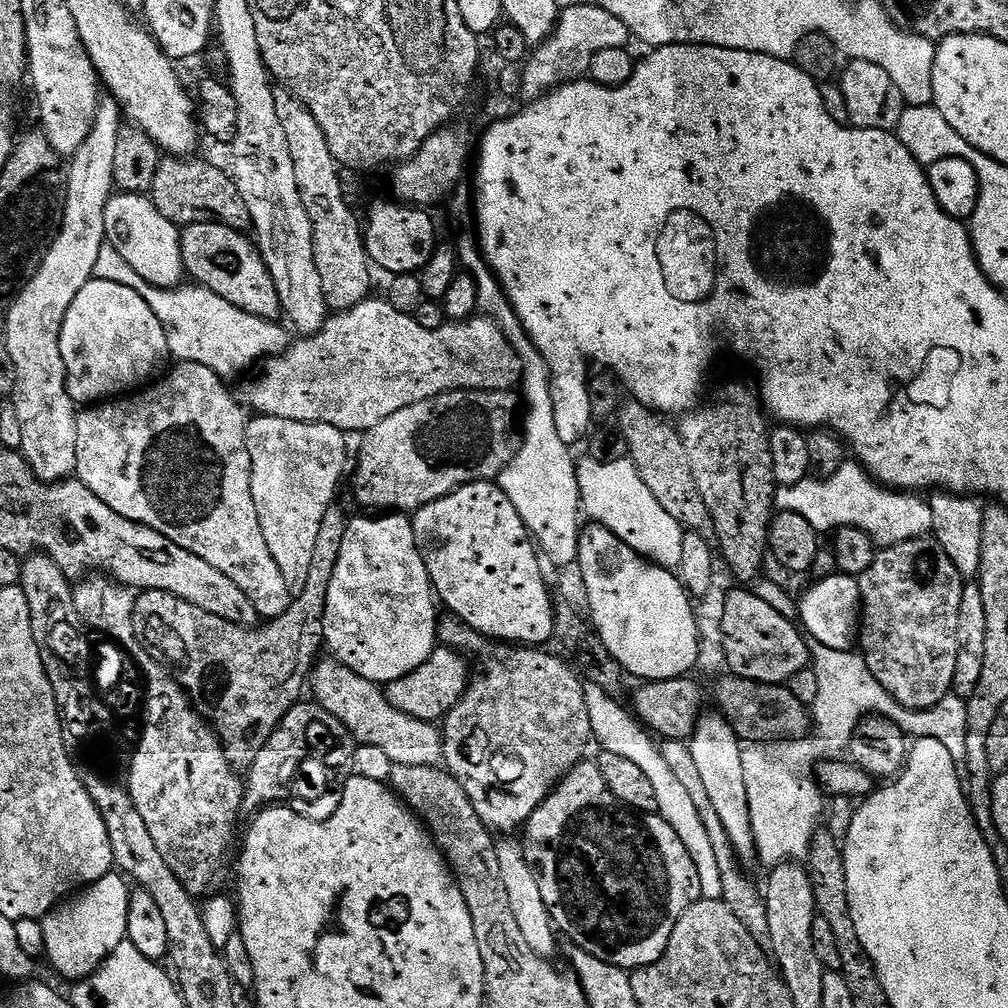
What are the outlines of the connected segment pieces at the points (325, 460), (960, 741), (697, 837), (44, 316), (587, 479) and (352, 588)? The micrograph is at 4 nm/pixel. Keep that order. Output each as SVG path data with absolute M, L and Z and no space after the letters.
M259 414L253 415L248 422L246 446L250 450L252 493L258 522L262 526L262 538L266 538L266 546L270 546L270 554L274 562L278 562L278 570L282 570L282 578L286 581L286 590L290 590L293 598L306 590L318 529L322 526L326 510L333 507L335 500L332 499L340 488L344 467L350 464L348 444L344 440L347 440L345 433L329 424L307 424Z
M827 650L828 665L825 668L815 669L818 676L818 698L810 705L810 715L814 727L809 735L787 742L756 742L744 748L744 773L746 773L746 786L750 794L750 816L752 818L752 833L756 838L756 855L759 863L768 864L769 869L777 868L785 862L807 861L811 851L812 842L816 839L818 829L821 827L820 819L824 816L824 800L826 792L817 783L814 769L821 761L835 760L843 757L849 751L852 736L856 727L866 716L885 716L899 726L909 737L934 738L950 750L956 765L963 765L966 761L966 710L967 699L963 696L949 694L942 698L932 708L903 708L891 694L870 674L870 666L866 666L863 655L859 651Z
M585 683L584 697L586 698L586 710L590 710L590 726L595 743L600 743L599 747L605 752L630 758L630 761L642 770L642 774L650 778L650 783L654 786L654 794L660 803L658 815L666 822L670 822L670 826L674 826L674 834L682 838L682 846L686 846L690 858L694 858L694 866L698 870L701 897L721 899L718 858L714 858L714 846L710 846L710 834L706 832L706 826L702 824L702 818L694 806L694 798L690 798L682 782L674 778L674 770L666 766L657 741L649 735L645 726L627 707L620 708L622 704L619 699L610 698L601 687Z
M111 98L101 99L96 106L96 117L90 134L82 142L82 146L78 146L78 150L72 155L66 168L68 193L60 232L53 238L48 253L42 258L34 278L30 278L30 282L11 301L7 309L9 310L8 321L6 321L8 345L16 371L14 403L18 410L18 419L22 421L22 446L19 451L34 470L36 477L45 482L67 480L76 470L78 406L70 398L66 386L68 375L66 366L62 362L60 331L62 322L66 318L66 310L70 310L70 302L74 302L74 298L78 298L78 290L82 290L82 286L86 286L94 278L94 262L98 262L98 250L102 250L102 246L106 243L104 214L106 202L114 195L114 149L118 147L121 127L122 113L118 101Z
M591 458L581 459L576 465L578 490L582 512L589 521L606 526L626 546L630 546L645 560L669 570L679 569L682 562L682 538L685 529L662 506L658 506L658 498L650 494L646 482L625 458L618 462L598 462Z
M360 514L357 518L349 519L346 538L342 538L342 554L338 554L338 566L334 566L334 578L330 581L330 590L326 594L326 614L324 615L324 642L329 652L340 663L345 664L354 672L374 684L386 686L422 666L430 658L430 654L438 646L438 600L434 595L432 580L424 565L420 547L416 545L412 521L404 514Z

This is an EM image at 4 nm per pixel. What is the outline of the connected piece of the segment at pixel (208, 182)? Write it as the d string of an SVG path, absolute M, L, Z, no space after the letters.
M164 158L154 174L150 198L162 214L178 226L189 224L225 224L231 228L248 230L252 228L252 219L238 194L238 186L227 171L216 164L207 164L197 158Z

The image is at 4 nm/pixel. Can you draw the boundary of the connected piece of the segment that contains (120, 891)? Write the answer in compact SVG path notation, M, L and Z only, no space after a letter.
M113 870L98 882L69 895L43 917L46 960L58 975L65 976L69 982L84 979L99 970L115 947L126 940L132 897L127 883L119 871Z

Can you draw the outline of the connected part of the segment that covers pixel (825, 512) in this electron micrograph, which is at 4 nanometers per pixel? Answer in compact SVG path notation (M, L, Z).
M845 462L833 476L800 480L789 488L777 487L775 507L781 512L802 514L821 534L835 533L838 528L861 528L877 546L885 549L931 533L934 510L931 503L920 496L923 495L893 490L873 480L859 462Z

